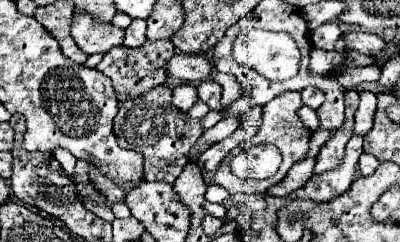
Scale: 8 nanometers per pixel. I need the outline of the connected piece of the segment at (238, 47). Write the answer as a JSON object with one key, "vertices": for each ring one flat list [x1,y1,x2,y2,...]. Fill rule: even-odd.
{"vertices":[[257,28,241,30,234,41,232,54,239,64,255,70,269,81,287,81,299,73,299,49,287,33,273,33]]}

